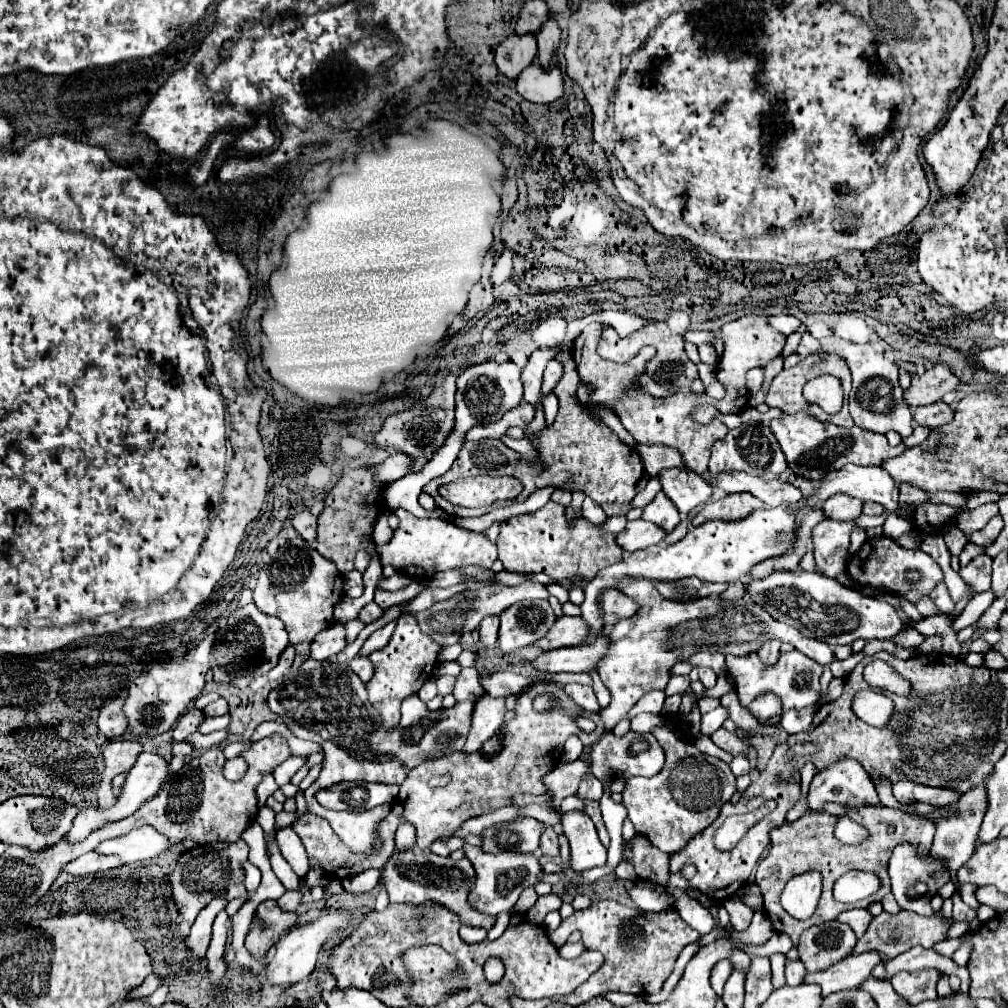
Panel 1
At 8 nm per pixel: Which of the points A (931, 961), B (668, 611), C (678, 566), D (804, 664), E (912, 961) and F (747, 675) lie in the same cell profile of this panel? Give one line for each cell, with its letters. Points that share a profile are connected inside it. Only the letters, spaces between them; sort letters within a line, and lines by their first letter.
A E
B
C
D F

